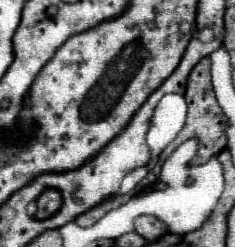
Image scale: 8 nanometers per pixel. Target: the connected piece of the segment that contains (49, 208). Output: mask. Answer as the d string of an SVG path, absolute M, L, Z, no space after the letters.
M45 190L45 192L37 198L35 218L37 218L37 220L51 218L59 208L61 208L61 194L59 194L57 190Z

